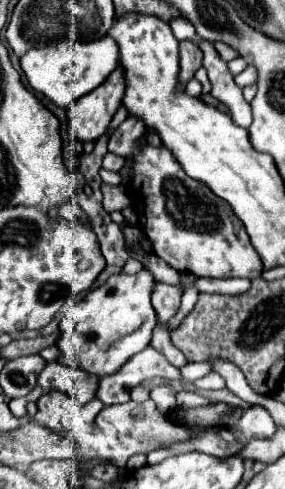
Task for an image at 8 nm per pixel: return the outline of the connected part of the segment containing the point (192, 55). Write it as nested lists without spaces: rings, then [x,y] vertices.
[[[181,41],[179,57],[181,57],[181,85],[187,85],[187,81],[201,67],[203,53],[199,53],[199,47],[195,45],[195,41]]]

